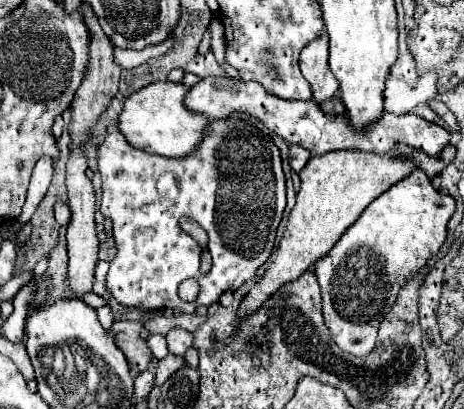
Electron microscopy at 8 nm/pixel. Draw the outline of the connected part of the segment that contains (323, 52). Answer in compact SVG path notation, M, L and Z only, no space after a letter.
M326 33L316 37L302 49L300 69L306 81L312 85L316 103L336 97L338 81L334 81L334 73L330 73L330 67L328 67L328 35Z

